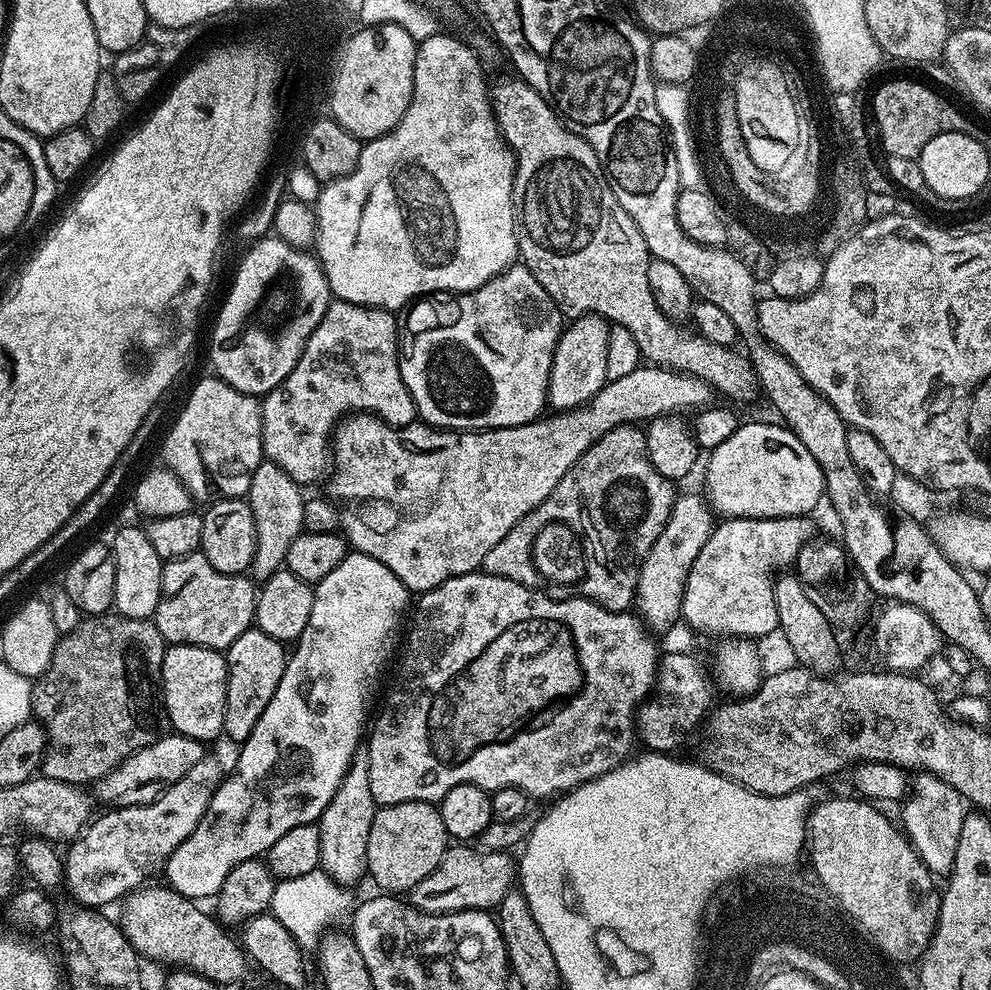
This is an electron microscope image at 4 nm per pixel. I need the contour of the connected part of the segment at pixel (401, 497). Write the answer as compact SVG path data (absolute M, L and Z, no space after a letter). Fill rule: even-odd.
M641 366L634 370L634 374L626 374L623 378L618 378L617 380L609 380L608 383L602 386L602 390L598 390L598 394L594 394L594 398L590 398L584 404L579 404L577 408L570 408L567 410L557 411L556 416L548 416L545 415L543 418L537 418L532 421L531 424L519 424L518 426L514 426L513 428L490 428L487 430L464 430L464 431L456 431L449 430L446 428L434 428L431 424L426 424L423 422L413 422L411 424L406 425L404 428L394 428L391 424L387 424L386 421L380 419L379 416L375 414L348 414L343 417L335 425L334 428L334 464L336 460L336 464L341 468L342 471L348 472L348 485L345 486L344 492L348 496L335 496L331 497L332 505L336 507L336 515L338 517L339 527L342 529L343 535L346 537L349 545L359 555L361 556L369 556L370 558L374 558L378 562L382 562L382 566L386 566L389 570L392 571L407 586L409 593L412 594L423 594L431 590L431 588L436 588L442 582L446 582L451 576L464 576L468 572L475 572L477 569L481 567L484 563L484 559L486 558L486 554L489 550L494 550L494 546L498 546L498 542L502 542L502 538L506 538L506 534L508 533L508 529L512 527L513 524L517 524L519 520L522 519L526 514L530 514L530 510L534 510L541 504L543 500L545 500L549 494L554 490L554 486L558 486L558 482L561 478L566 474L566 470L570 470L570 466L574 466L574 462L578 462L578 458L594 443L598 438L602 438L607 434L610 430L614 430L618 426L622 426L623 424L635 424L639 425L641 422L647 422L649 420L654 419L656 416L665 416L667 414L675 413L677 410L684 410L680 408L694 408L693 410L699 409L701 406L707 405L709 403L708 395L710 395L710 389L705 380L700 379L698 376L689 376L683 372L672 371L666 368L662 368L659 366Z

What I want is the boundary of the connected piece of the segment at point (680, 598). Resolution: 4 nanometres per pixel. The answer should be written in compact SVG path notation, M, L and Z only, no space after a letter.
M696 496L677 497L670 518L661 534L647 552L639 570L633 607L639 619L650 624L651 631L666 632L681 621L683 615L686 578L698 553L709 540L714 527L714 516L705 501Z

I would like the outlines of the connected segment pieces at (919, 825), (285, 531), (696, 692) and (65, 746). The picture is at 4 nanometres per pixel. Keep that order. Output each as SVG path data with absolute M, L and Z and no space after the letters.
M920 774L915 777L914 791L903 801L902 807L902 831L912 843L913 850L920 855L920 861L928 867L933 877L947 877L952 871L954 850L958 846L958 834L962 831L962 822L966 815L964 797L936 776Z
M261 462L258 470L254 470L246 499L256 527L256 549L250 572L257 581L266 581L279 568L285 567L284 559L290 550L290 542L294 542L304 528L305 497L300 496L300 492L301 485L295 484L277 464Z
M668 652L659 657L658 671L656 673L656 682L654 685L654 694L649 695L644 703L636 709L634 723L638 733L639 743L644 743L645 749L661 754L671 753L672 748L676 748L684 740L687 732L692 732L696 728L696 723L700 719L709 715L713 707L712 692L708 689L708 684L704 681L704 674L700 670L700 664L692 656L687 656L684 652Z
M119 614L88 616L71 632L59 637L48 669L32 685L31 715L47 736L43 775L58 782L88 786L136 751L167 736L170 725L164 690L160 686L165 651L166 641L152 620L126 618Z

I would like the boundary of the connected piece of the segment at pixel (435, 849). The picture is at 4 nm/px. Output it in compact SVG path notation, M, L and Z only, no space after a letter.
M426 800L386 804L377 807L374 822L370 822L370 838L366 842L367 875L377 884L377 889L388 894L408 894L426 874L442 862L450 847L446 826L442 826L440 809Z

